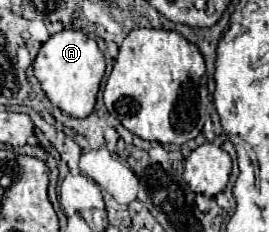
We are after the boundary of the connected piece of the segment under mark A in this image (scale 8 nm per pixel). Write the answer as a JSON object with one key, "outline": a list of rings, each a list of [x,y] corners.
{"outline":[[[63,30],[41,46],[33,68],[35,78],[55,108],[73,118],[87,118],[93,112],[97,92],[105,76],[105,58],[95,40],[79,30]]]}

